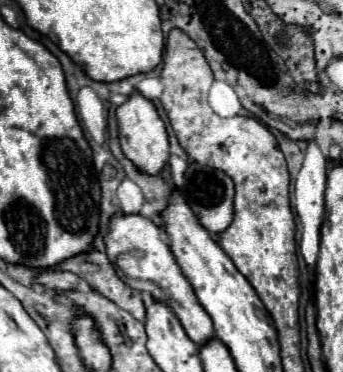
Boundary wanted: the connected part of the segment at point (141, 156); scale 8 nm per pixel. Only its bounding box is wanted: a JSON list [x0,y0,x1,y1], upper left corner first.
[115,91,169,175]

